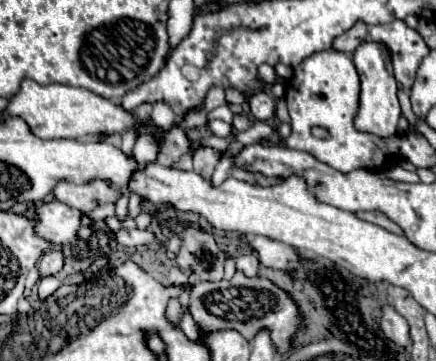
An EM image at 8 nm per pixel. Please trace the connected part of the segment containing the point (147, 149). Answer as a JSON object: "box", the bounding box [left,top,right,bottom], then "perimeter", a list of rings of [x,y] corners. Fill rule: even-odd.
{"box":[134,137,158,165],"perimeter":[[[138,137],[136,145],[134,145],[134,159],[144,165],[148,161],[156,161],[156,155],[158,155],[158,145],[154,143],[152,137]]]}

